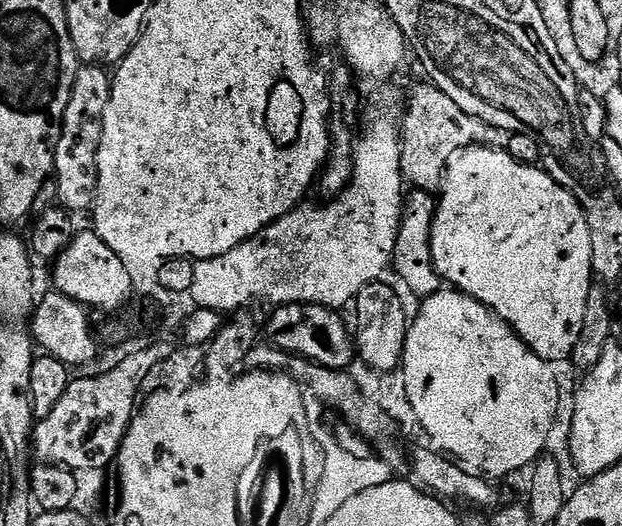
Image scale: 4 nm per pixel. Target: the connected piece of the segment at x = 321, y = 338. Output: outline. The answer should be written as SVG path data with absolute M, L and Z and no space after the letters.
M286 304L279 305L273 312L274 318L266 326L266 336L276 347L307 356L310 359L307 361L319 367L343 370L353 363L356 356L354 342L335 309L320 304Z

